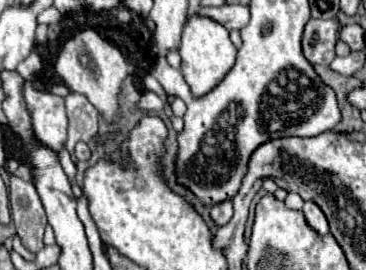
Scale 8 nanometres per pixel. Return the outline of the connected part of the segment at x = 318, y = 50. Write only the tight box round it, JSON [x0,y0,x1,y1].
[302,18,340,66]

